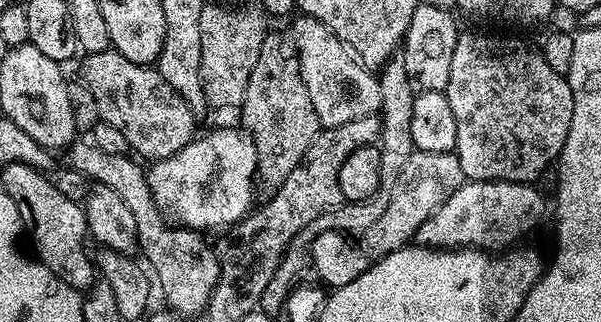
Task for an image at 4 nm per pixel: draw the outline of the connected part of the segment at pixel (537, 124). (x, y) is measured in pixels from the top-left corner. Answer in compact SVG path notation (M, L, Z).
M458 32L455 43L455 55L451 55L451 75L447 79L447 87L443 91L447 95L447 103L451 103L451 112L455 115L455 143L459 167L463 167L463 175L471 181L524 181L536 182L536 177L545 168L556 162L563 151L563 143L567 143L567 135L571 131L571 119L575 111L573 88L569 85L566 74L553 70L540 48L528 45L517 37L484 37L481 33Z

